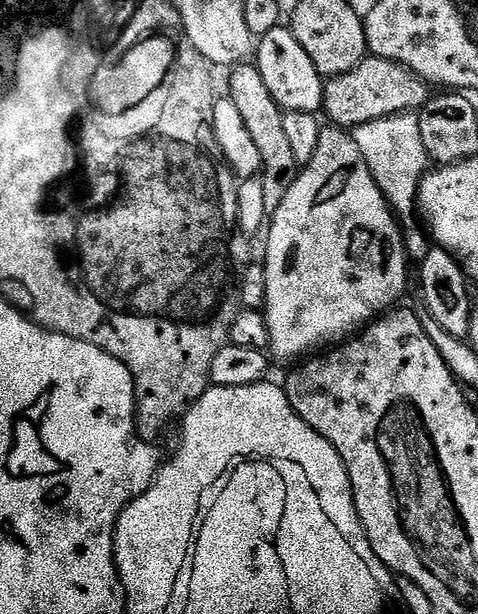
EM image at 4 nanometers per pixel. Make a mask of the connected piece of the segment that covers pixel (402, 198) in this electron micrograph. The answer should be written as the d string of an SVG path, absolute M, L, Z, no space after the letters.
M404 112L401 116L366 122L354 129L352 137L374 182L387 198L388 207L401 221L410 219L412 212L414 216L417 211L420 181L430 164L426 146L422 146L419 115Z

